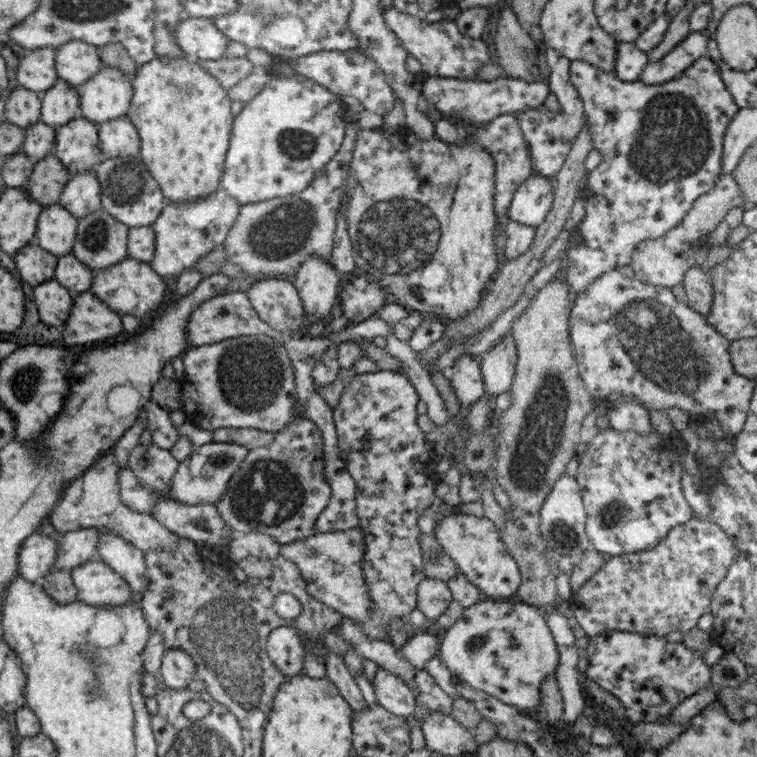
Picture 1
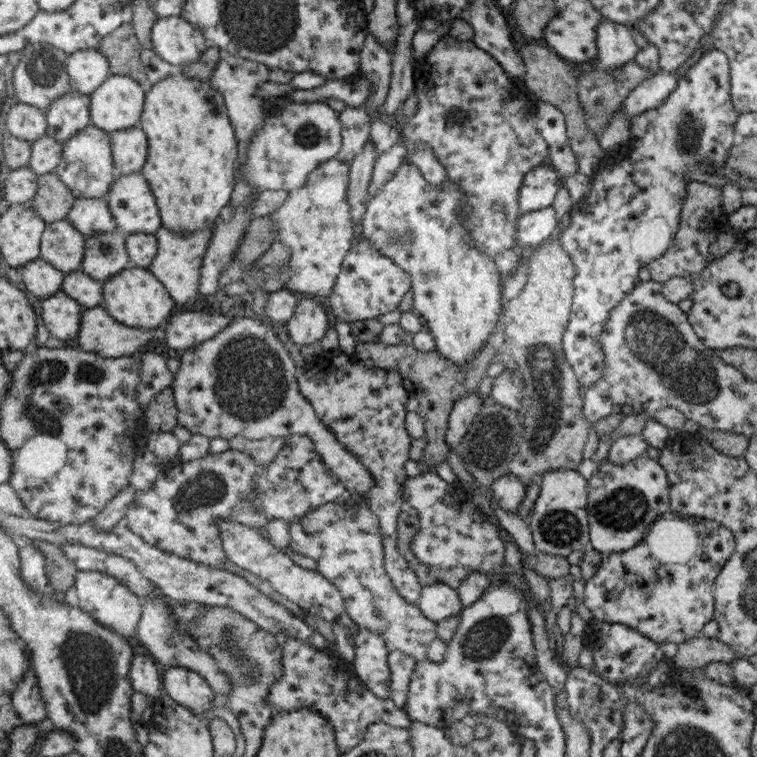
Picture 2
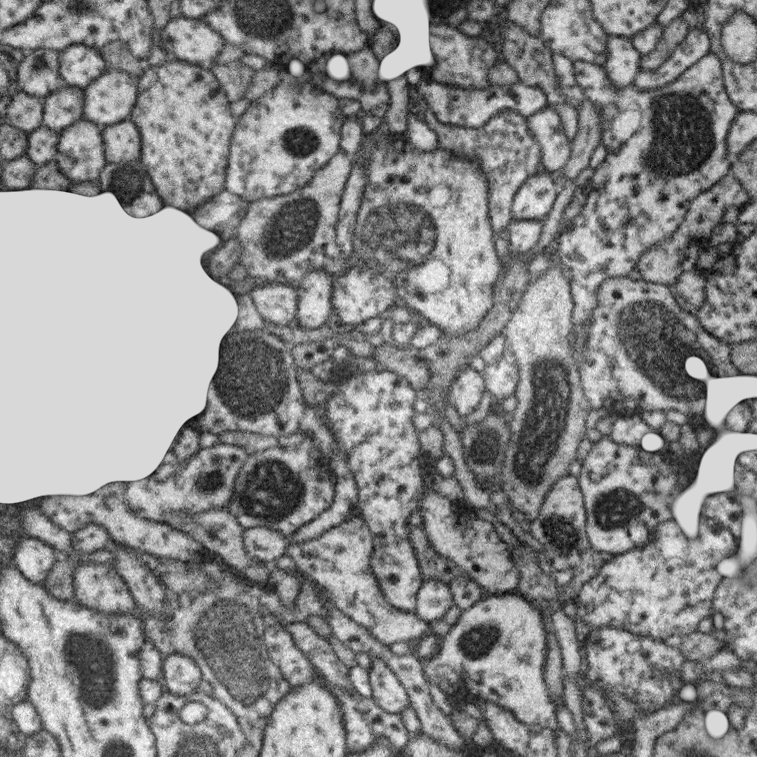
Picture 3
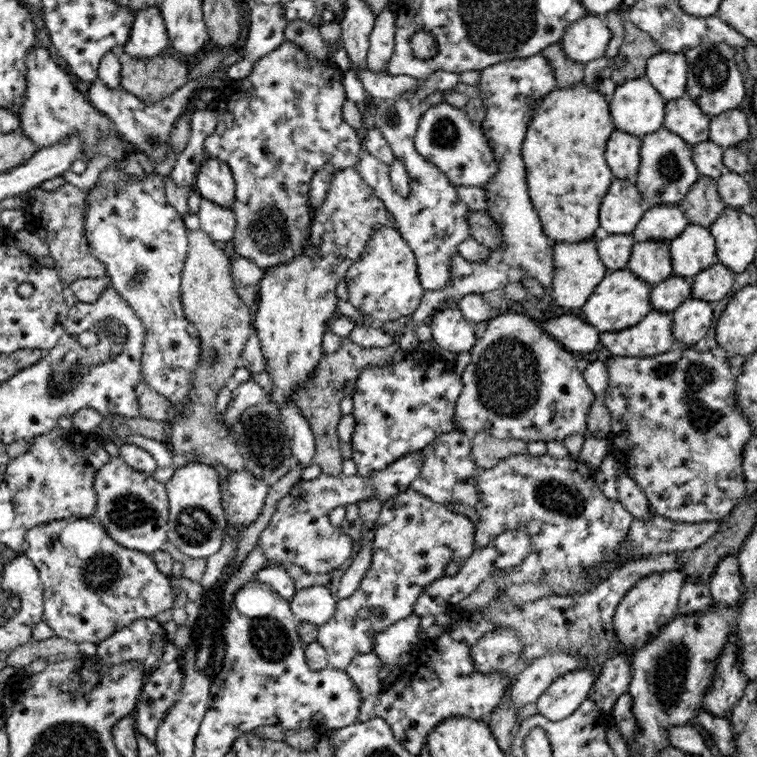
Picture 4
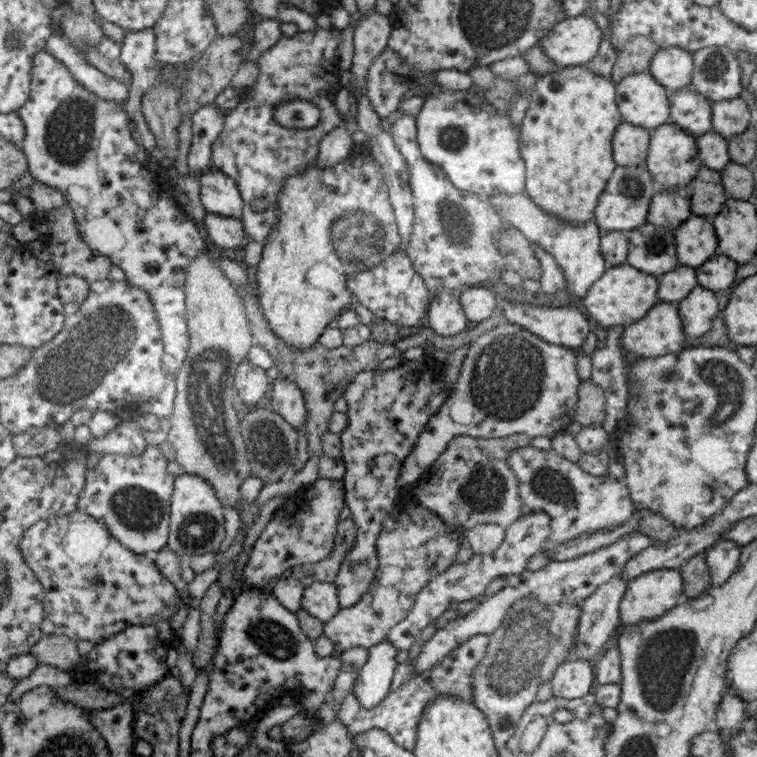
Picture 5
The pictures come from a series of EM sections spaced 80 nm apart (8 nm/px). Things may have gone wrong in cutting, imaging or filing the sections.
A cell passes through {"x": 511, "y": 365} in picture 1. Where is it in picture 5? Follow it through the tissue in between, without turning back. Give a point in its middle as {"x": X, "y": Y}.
{"x": 251, "y": 383}

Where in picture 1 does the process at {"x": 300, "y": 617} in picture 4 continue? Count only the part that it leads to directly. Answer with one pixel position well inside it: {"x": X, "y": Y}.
{"x": 433, "y": 597}

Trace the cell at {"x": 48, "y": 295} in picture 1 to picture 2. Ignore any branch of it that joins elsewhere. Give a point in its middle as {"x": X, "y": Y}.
{"x": 63, "y": 315}

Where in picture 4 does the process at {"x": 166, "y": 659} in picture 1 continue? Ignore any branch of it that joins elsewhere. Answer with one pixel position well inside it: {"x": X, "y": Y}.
{"x": 568, "y": 691}

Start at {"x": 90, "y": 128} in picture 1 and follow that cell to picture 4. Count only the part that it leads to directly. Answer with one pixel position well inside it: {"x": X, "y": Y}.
{"x": 665, "y": 171}

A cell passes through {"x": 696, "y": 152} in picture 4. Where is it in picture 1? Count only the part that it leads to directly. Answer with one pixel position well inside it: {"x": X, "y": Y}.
{"x": 40, "y": 140}

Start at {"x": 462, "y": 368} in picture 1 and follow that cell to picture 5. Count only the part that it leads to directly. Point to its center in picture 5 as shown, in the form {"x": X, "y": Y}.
{"x": 287, "y": 400}

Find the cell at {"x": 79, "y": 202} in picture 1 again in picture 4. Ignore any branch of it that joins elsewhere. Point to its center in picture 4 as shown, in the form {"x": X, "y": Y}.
{"x": 661, "y": 224}

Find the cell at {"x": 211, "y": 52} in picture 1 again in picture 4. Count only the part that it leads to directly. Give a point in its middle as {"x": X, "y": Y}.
{"x": 587, "y": 39}

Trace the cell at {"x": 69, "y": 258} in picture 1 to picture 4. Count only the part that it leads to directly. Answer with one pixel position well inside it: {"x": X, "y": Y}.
{"x": 665, "y": 296}

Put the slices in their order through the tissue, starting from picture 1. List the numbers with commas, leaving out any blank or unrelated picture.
1, 3, 5, 2, 4

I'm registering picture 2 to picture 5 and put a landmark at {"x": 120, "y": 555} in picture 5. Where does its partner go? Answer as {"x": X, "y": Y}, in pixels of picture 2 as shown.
{"x": 636, "y": 555}

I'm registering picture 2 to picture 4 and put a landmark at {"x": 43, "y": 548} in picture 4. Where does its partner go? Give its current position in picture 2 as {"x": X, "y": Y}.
{"x": 713, "y": 548}

